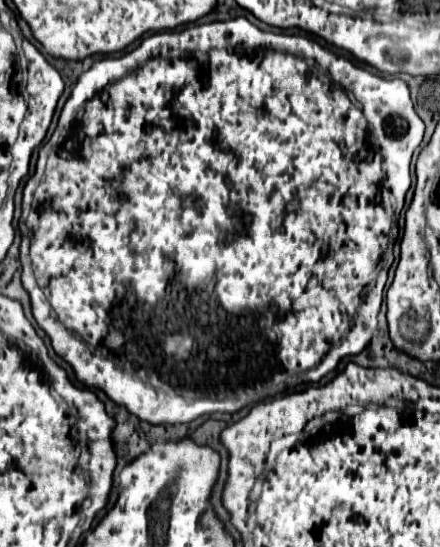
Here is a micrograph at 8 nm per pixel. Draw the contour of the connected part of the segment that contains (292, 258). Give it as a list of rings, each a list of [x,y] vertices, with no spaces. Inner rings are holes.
[[[241,16],[241,17],[238,17],[238,18],[235,18],[235,19],[232,19],[232,20],[228,20],[228,22],[210,22],[210,24],[198,24],[198,26],[190,26],[190,28],[184,28],[184,30],[170,30],[170,31],[168,31],[168,30],[167,30],[167,31],[160,31],[160,32],[156,32],[156,33],[154,33],[154,34],[151,34],[151,35],[149,35],[149,36],[146,36],[146,38],[144,38],[144,40],[142,40],[142,42],[140,42],[140,46],[138,46],[138,48],[134,48],[134,50],[132,50],[132,52],[128,52],[128,54],[124,54],[124,56],[118,56],[118,58],[104,58],[104,60],[98,60],[98,62],[94,62],[94,64],[92,64],[92,68],[90,68],[90,70],[86,70],[86,72],[82,72],[82,74],[80,74],[80,78],[78,78],[78,84],[76,84],[76,88],[74,88],[74,90],[72,90],[72,96],[70,96],[70,98],[68,98],[68,102],[66,102],[66,106],[64,106],[64,110],[62,110],[62,114],[60,114],[60,120],[58,120],[58,128],[56,128],[56,140],[58,140],[58,144],[56,144],[56,148],[54,148],[54,150],[52,150],[52,152],[50,152],[50,156],[48,156],[48,164],[46,164],[46,170],[45,170],[45,169],[43,169],[43,168],[42,168],[42,169],[39,169],[39,168],[38,168],[38,167],[37,167],[37,168],[36,168],[36,171],[35,171],[35,173],[34,173],[34,174],[33,174],[33,175],[32,175],[32,176],[31,176],[31,177],[30,177],[30,178],[29,178],[29,179],[28,179],[28,181],[27,181],[27,182],[26,182],[26,185],[25,185],[25,187],[24,187],[24,189],[23,189],[23,197],[22,197],[22,213],[21,213],[21,217],[20,217],[20,220],[19,220],[19,229],[20,229],[20,232],[21,232],[21,234],[22,234],[22,236],[28,236],[28,232],[29,232],[29,231],[28,231],[28,228],[27,228],[27,226],[26,226],[26,223],[25,223],[25,221],[26,221],[26,219],[27,219],[27,217],[28,217],[28,216],[29,216],[29,214],[30,214],[30,212],[31,212],[31,211],[32,211],[32,204],[34,204],[34,210],[36,210],[36,214],[38,214],[38,226],[36,226],[36,230],[34,230],[34,232],[32,232],[32,246],[30,246],[30,239],[29,239],[29,237],[22,237],[22,240],[21,240],[21,244],[20,244],[20,262],[21,262],[21,266],[22,266],[22,272],[21,272],[21,281],[22,281],[22,284],[24,284],[24,288],[26,288],[26,290],[28,290],[28,294],[30,294],[30,300],[32,300],[32,314],[34,314],[34,318],[36,318],[36,322],[38,322],[38,324],[40,324],[40,326],[42,326],[42,330],[44,330],[44,332],[46,332],[46,334],[48,334],[48,336],[50,336],[50,342],[52,342],[52,348],[54,348],[54,350],[56,350],[56,354],[60,354],[60,356],[62,356],[62,358],[64,358],[64,360],[66,360],[66,362],[68,362],[68,364],[70,364],[70,366],[72,366],[72,368],[74,368],[74,372],[76,372],[76,378],[78,378],[78,380],[80,380],[80,382],[84,382],[84,384],[86,384],[86,386],[94,386],[94,388],[100,388],[100,390],[104,390],[104,392],[106,392],[106,394],[108,394],[108,396],[110,396],[110,398],[112,398],[112,400],[114,400],[114,402],[116,402],[116,404],[122,404],[122,406],[126,406],[126,408],[128,408],[128,412],[130,412],[130,414],[134,414],[134,416],[138,416],[138,418],[140,418],[140,420],[144,420],[144,422],[148,422],[148,424],[182,424],[182,422],[192,422],[192,420],[196,420],[196,418],[198,418],[198,416],[202,416],[202,414],[214,414],[214,412],[238,412],[238,410],[240,410],[240,408],[244,408],[244,406],[248,406],[248,404],[254,404],[254,402],[262,402],[262,400],[268,400],[268,398],[274,398],[274,396],[276,396],[276,394],[282,394],[282,392],[284,392],[284,390],[286,390],[286,388],[292,388],[292,386],[296,386],[296,384],[298,384],[298,376],[302,376],[302,372],[306,372],[306,374],[304,374],[304,380],[306,380],[306,382],[318,382],[318,380],[320,380],[320,378],[324,378],[324,376],[326,376],[326,374],[328,374],[328,372],[332,372],[332,370],[334,370],[334,368],[336,368],[336,366],[338,366],[338,362],[340,362],[340,358],[344,358],[344,356],[354,356],[354,354],[358,354],[358,352],[362,352],[362,348],[366,348],[366,344],[368,344],[368,342],[370,342],[370,336],[372,336],[372,334],[374,334],[374,332],[376,332],[376,328],[378,328],[378,320],[376,320],[376,316],[378,316],[378,310],[380,310],[380,304],[382,304],[382,280],[384,280],[384,278],[382,278],[382,276],[380,276],[380,280],[378,280],[378,274],[380,274],[380,270],[382,270],[382,254],[384,254],[384,244],[386,244],[386,236],[388,236],[388,232],[390,232],[390,228],[392,228],[392,218],[394,218],[394,208],[392,208],[392,204],[390,204],[390,200],[384,200],[384,198],[382,198],[382,196],[380,196],[380,194],[382,194],[382,192],[380,192],[380,182],[382,182],[382,170],[384,170],[384,184],[386,184],[386,188],[388,188],[388,190],[390,190],[390,192],[392,192],[392,194],[394,194],[394,202],[396,202],[396,214],[400,214],[400,210],[402,210],[402,206],[404,206],[404,198],[406,198],[406,192],[408,192],[408,188],[410,188],[410,182],[412,182],[412,176],[410,176],[410,160],[412,160],[412,154],[414,154],[414,150],[416,150],[416,148],[418,148],[418,146],[420,146],[420,142],[422,142],[422,136],[424,136],[424,122],[422,122],[422,120],[420,120],[420,116],[418,116],[418,114],[416,114],[416,110],[414,110],[414,104],[412,104],[412,100],[410,100],[410,92],[408,92],[408,86],[406,86],[406,82],[404,82],[404,80],[400,80],[400,78],[394,78],[394,80],[386,80],[386,78],[380,78],[380,76],[374,76],[374,74],[370,74],[370,72],[368,72],[368,70],[364,70],[364,68],[360,68],[360,66],[354,66],[354,64],[352,64],[352,62],[350,62],[350,60],[348,60],[348,58],[342,58],[342,56],[336,56],[336,54],[332,54],[332,52],[330,52],[330,50],[328,50],[328,48],[322,48],[322,46],[320,46],[320,44],[318,44],[318,42],[314,42],[314,40],[310,40],[310,38],[304,38],[304,36],[288,36],[288,34],[284,34],[284,33],[274,33],[274,32],[267,32],[267,31],[266,31],[266,32],[262,32],[262,30],[260,30],[260,32],[258,32],[258,28],[256,28],[256,26],[254,26],[254,24],[250,24],[250,22],[248,22],[248,20],[247,20],[247,19],[246,19],[246,18],[245,18],[245,17],[243,17],[243,16]],[[348,92],[350,92],[350,94],[354,94],[354,98],[356,98],[356,100],[362,100],[362,110],[360,110],[360,108],[358,108],[358,106],[356,106],[356,104],[354,104],[354,102],[352,102],[352,100],[350,100],[350,98],[348,98]],[[144,126],[146,126],[146,132],[162,132],[162,134],[160,134],[160,136],[158,136],[158,140],[154,140],[154,142],[152,142],[152,144],[148,144],[148,146],[146,146],[146,148],[142,148],[142,150],[140,150],[140,144],[142,144],[142,128],[144,128]],[[368,130],[370,130],[370,132],[372,132],[372,134],[374,134],[374,136],[376,136],[376,144],[378,144],[378,146],[380,146],[380,148],[378,148],[378,146],[374,146],[374,148],[372,148],[372,144],[370,144],[370,140],[368,140]],[[104,244],[112,244],[112,250],[114,250],[114,252],[116,252],[116,250],[118,250],[118,246],[114,246],[114,244],[122,244],[122,246],[126,246],[126,250],[124,250],[124,254],[126,254],[126,260],[120,260],[120,272],[102,272],[102,268],[118,268],[118,258],[116,258],[116,254],[114,254],[114,252],[110,252],[110,258],[108,258],[108,256],[102,256],[102,250],[104,250]],[[366,294],[368,294],[368,304],[366,304],[366,306],[362,306],[362,302],[364,302],[364,296],[366,296]],[[116,310],[118,310],[118,312],[120,312],[120,322],[118,322],[118,316],[114,316],[114,312],[116,312]],[[120,324],[122,324],[122,328],[128,328],[128,334],[122,334],[122,328],[120,328]],[[170,362],[184,362],[184,376],[188,376],[188,378],[200,378],[200,384],[198,384],[198,386],[196,386],[196,390],[192,390],[192,392],[188,392],[188,390],[186,390],[186,392],[184,392],[184,386],[170,386],[170,380],[168,380],[168,372],[170,372],[170,370],[172,370],[172,366],[170,366]]]

